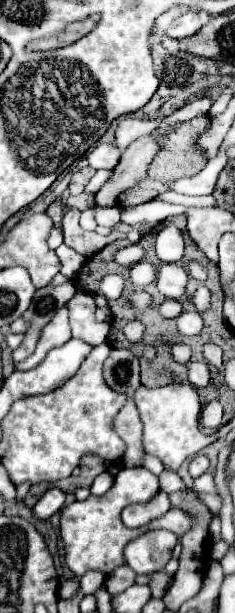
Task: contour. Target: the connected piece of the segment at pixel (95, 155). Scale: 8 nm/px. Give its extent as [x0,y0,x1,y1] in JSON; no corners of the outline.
[86,143,122,169]

